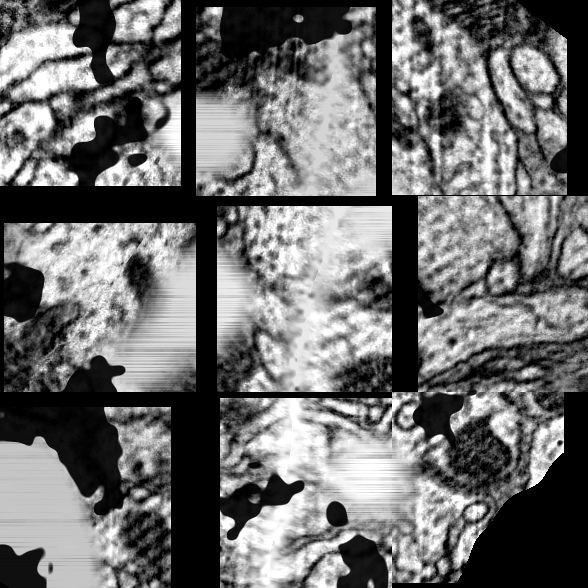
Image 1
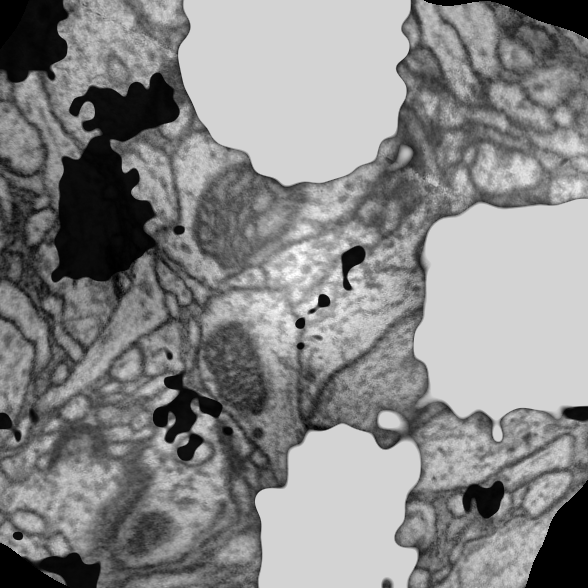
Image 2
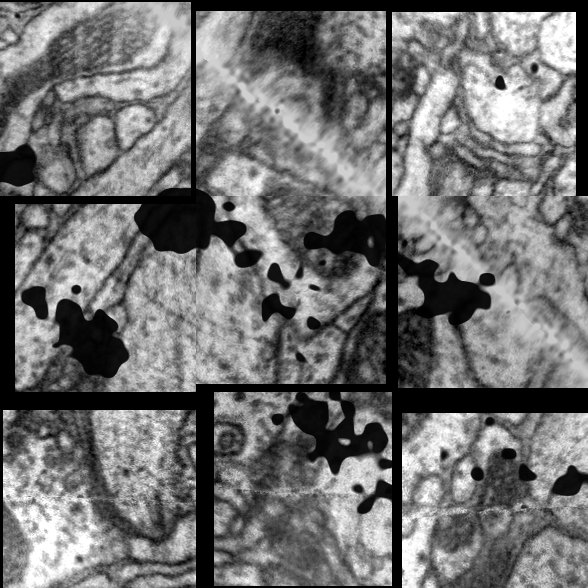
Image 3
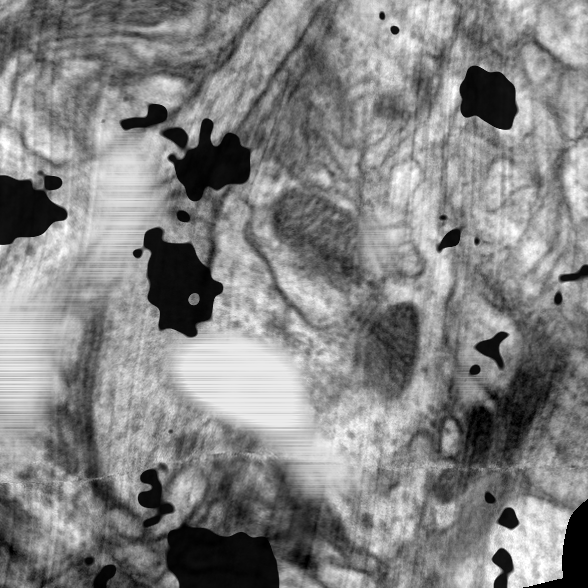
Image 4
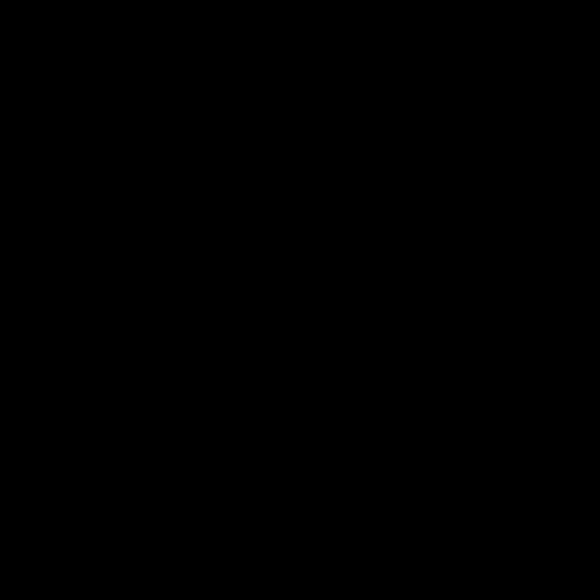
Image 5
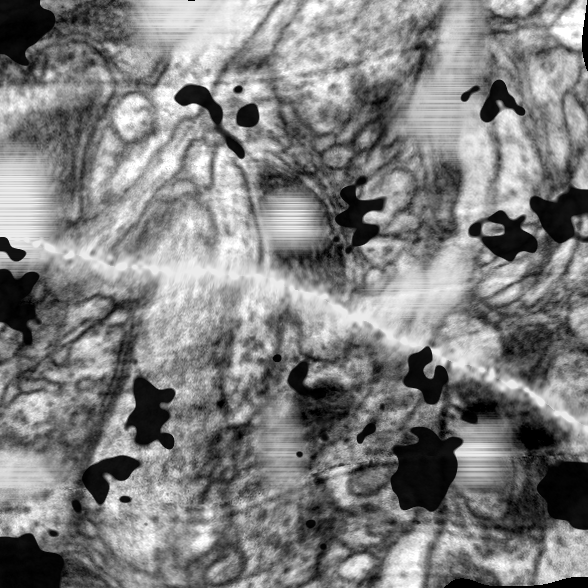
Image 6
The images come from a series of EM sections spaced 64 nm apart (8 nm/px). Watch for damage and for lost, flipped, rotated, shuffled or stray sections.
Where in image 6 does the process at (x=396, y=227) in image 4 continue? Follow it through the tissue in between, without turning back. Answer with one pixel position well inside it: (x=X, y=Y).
(x=377, y=251)

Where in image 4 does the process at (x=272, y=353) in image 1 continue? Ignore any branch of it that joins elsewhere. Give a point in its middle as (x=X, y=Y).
(x=356, y=321)

